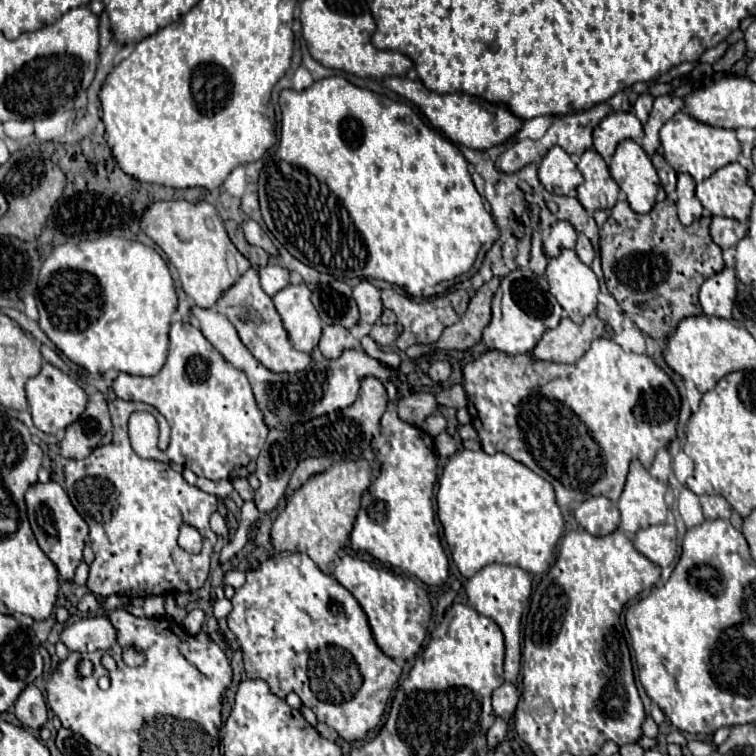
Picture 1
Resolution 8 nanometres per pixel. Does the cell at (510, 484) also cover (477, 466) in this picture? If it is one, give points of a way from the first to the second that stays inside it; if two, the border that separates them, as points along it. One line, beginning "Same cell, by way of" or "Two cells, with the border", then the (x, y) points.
Same cell, by way of (503, 491)

